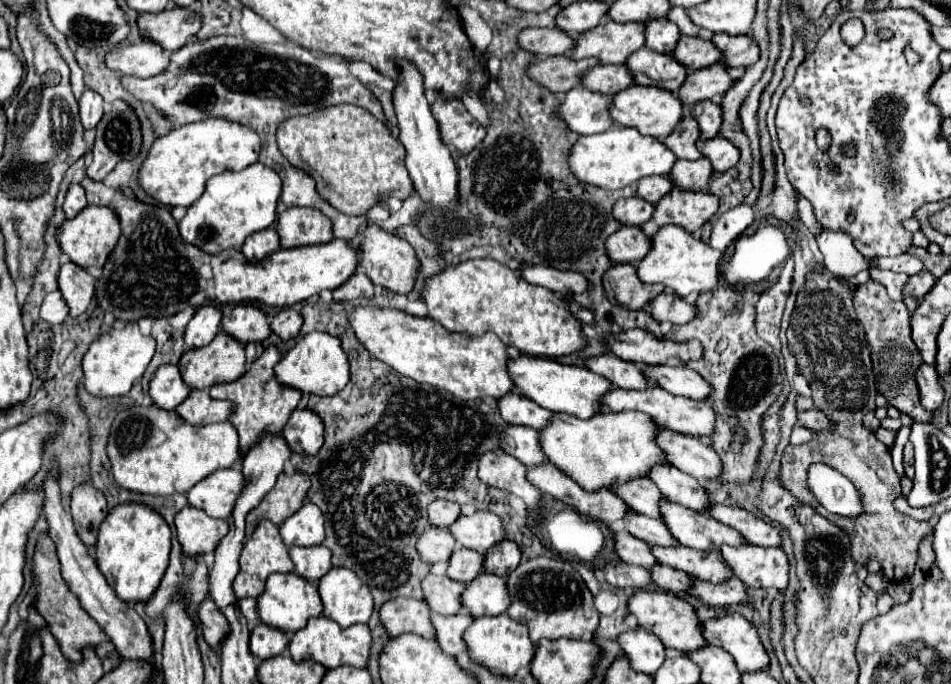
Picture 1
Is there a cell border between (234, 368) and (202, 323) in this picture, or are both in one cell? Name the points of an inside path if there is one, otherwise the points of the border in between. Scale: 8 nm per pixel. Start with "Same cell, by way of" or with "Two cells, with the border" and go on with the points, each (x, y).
Two cells, with the border (187, 348), (199, 349), (206, 346), (221, 330)

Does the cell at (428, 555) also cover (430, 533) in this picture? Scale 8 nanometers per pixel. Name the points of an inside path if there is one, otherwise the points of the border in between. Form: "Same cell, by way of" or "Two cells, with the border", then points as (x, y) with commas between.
Same cell, by way of (429, 544)

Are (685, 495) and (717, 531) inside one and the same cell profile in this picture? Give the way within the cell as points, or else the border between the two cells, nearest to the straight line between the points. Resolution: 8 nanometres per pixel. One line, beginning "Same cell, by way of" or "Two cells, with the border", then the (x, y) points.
Two cells, with the border (664, 499), (667, 499), (669, 502), (675, 502), (675, 504), (680, 504), (685, 508), (695, 510), (695, 512), (708, 513)

